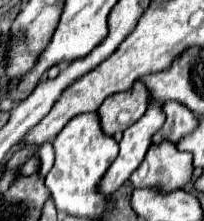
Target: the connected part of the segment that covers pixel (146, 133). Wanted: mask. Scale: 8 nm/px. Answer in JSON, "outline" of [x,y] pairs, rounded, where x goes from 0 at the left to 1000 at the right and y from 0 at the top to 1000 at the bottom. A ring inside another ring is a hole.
{"outline":[[[735,466],[716,520],[608,593],[608,620],[588,638],[588,692],[559,719],[549,756],[529,756],[529,774],[510,783],[510,810],[490,810],[490,864],[510,864],[510,882],[549,882],[608,837],[608,819],[627,819],[627,801],[696,738],[725,665],[745,656],[745,611],[794,575],[794,557],[794,484]]]}

